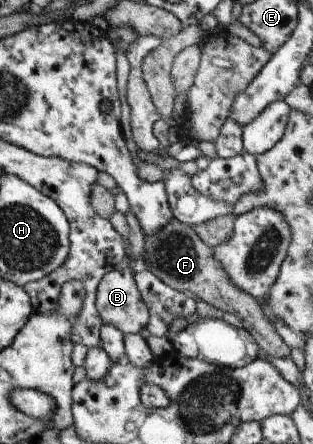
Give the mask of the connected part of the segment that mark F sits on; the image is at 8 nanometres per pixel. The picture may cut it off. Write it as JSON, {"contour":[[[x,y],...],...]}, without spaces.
{"contour":[[[175,218],[156,234],[145,236],[144,248],[143,262],[147,265],[148,270],[163,283],[180,292],[189,291],[191,295],[197,295],[209,305],[239,317],[243,328],[257,340],[261,351],[267,353],[271,358],[290,357],[290,347],[266,318],[260,303],[252,295],[241,291],[231,283],[221,264],[214,258],[212,248],[199,239],[197,232],[191,226],[185,225]]]}

